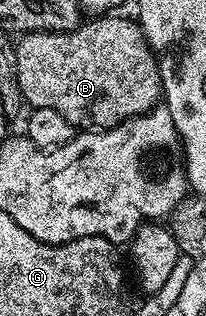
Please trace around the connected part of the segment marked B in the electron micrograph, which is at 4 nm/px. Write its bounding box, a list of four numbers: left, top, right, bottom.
[16,17,162,132]

